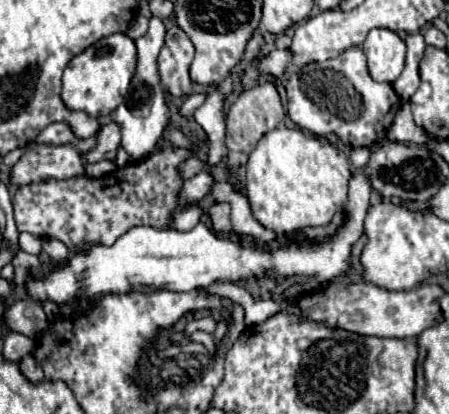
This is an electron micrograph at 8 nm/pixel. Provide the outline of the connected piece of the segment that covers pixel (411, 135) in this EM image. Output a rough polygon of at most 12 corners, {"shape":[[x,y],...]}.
{"shape":[[403,100],[389,140],[425,144],[427,134],[415,126],[409,102]]}

